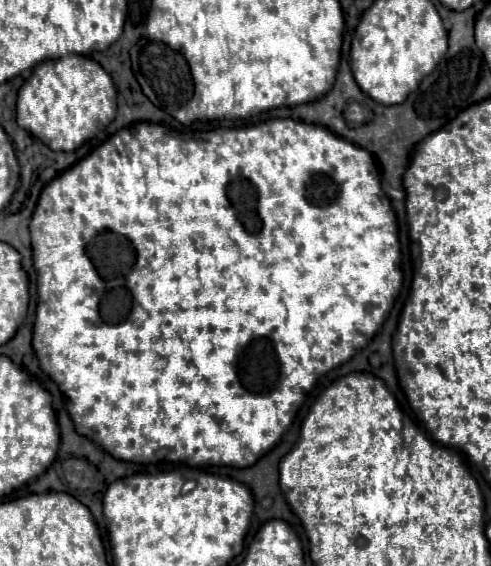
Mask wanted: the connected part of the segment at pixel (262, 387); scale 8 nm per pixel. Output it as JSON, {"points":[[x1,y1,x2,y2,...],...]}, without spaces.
{"points":[[271,119,253,127,213,129,189,137,181,137,181,133,157,123,133,123,117,131,43,189,29,231,39,291,33,325,33,349,39,365,59,385,79,435,85,435,115,459,143,465,179,461,193,467,251,467,277,445,313,383,327,371,349,361,351,355,373,339,387,319,403,283,395,213,381,189,373,155,361,147,353,147,353,143,333,135,325,127,293,119]]}

